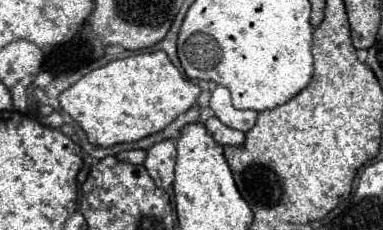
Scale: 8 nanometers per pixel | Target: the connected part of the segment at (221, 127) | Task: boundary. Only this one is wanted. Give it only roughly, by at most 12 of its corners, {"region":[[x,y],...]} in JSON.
{"region":[[215,116],[205,128],[219,144],[239,146],[243,132],[225,126]]}

